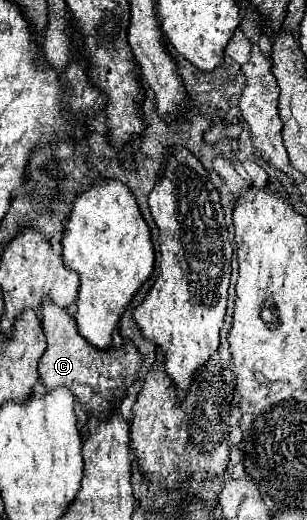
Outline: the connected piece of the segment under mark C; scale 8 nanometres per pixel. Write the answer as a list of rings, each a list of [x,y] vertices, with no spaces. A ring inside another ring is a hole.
[[[47,301],[41,307],[41,327],[43,327],[43,335],[47,339],[47,349],[39,361],[39,375],[41,375],[43,385],[47,389],[69,387],[75,401],[85,409],[85,413],[95,415],[97,419],[109,419],[111,413],[119,407],[119,403],[127,397],[129,387],[135,383],[135,377],[143,363],[143,357],[139,355],[139,351],[127,339],[123,339],[121,347],[109,347],[107,351],[95,349],[77,333],[77,325],[75,325],[75,319],[71,317],[71,313],[67,309],[57,309],[57,305],[51,305]]]

